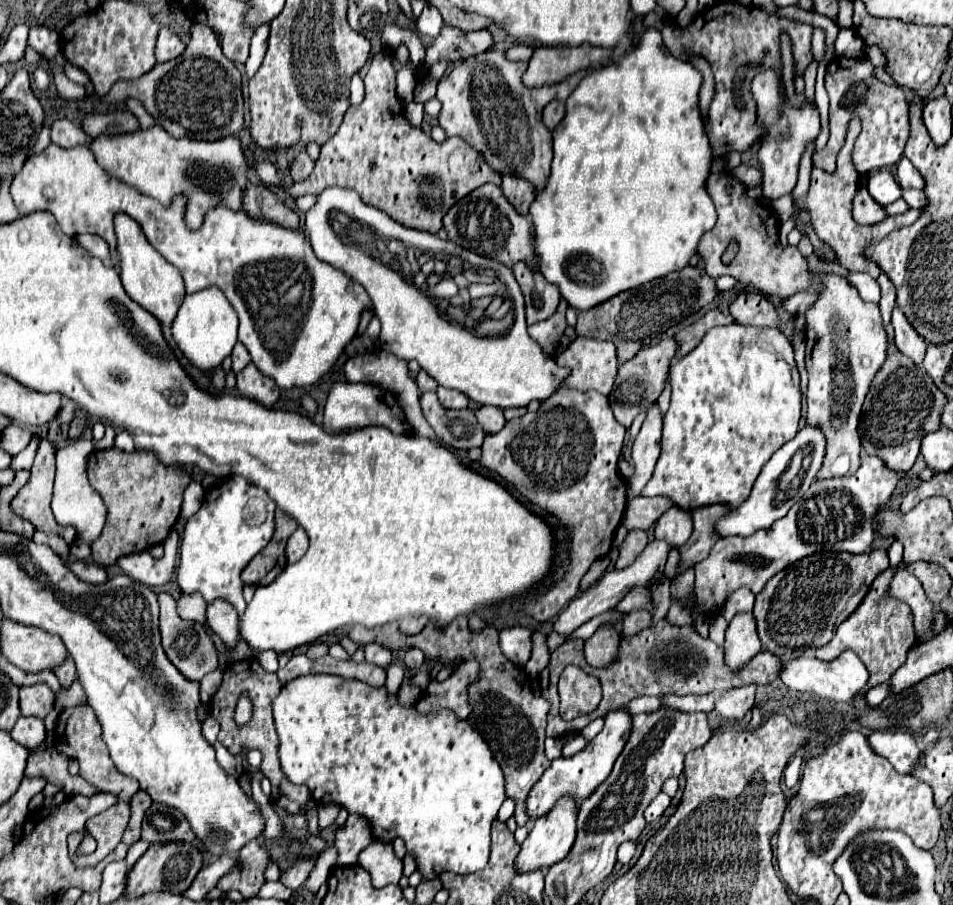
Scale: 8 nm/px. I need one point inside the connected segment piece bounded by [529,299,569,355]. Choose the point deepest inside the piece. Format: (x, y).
(547, 333)

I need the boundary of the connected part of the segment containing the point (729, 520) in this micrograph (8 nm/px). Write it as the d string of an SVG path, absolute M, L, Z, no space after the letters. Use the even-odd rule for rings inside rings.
M805 421L801 425L801 429L797 431L797 435L789 443L785 443L781 449L777 449L773 459L769 459L769 463L761 469L761 475L759 475L749 499L743 505L739 505L737 509L733 509L729 515L725 515L715 525L717 533L721 537L727 537L727 535L747 537L759 529L769 529L773 521L785 517L787 511L793 507L793 503L797 503L797 499L801 499L801 495L805 495L805 491L813 483L815 475L819 473L823 459L825 459L825 435L819 425L811 425ZM797 477L799 477L799 487L793 491L791 481Z

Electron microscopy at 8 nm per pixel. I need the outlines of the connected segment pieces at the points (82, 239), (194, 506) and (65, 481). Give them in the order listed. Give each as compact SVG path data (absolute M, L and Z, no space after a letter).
M89 233L77 234L74 237L77 242L89 251L91 255L103 261L108 267L113 266L109 254L109 246L101 237Z
M197 481L189 483L189 487L185 489L185 495L183 495L183 505L181 505L181 517L183 519L189 519L201 507L203 495L205 495L205 489L201 483L197 483Z
M80 438L75 443L69 443L67 447L59 449L57 455L56 479L53 488L53 501L51 501L51 509L53 515L57 519L57 523L61 525L73 525L77 529L77 535L81 539L85 539L87 543L93 543L105 523L107 523L107 507L101 501L99 493L95 489L91 489L89 481L87 481L87 457L93 451L93 441Z

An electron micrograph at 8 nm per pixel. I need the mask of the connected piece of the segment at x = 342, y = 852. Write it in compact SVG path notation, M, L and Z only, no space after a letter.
M349 815L345 825L335 831L335 847L339 854L336 866L357 865L359 851L369 843L373 843L369 823L361 815Z

